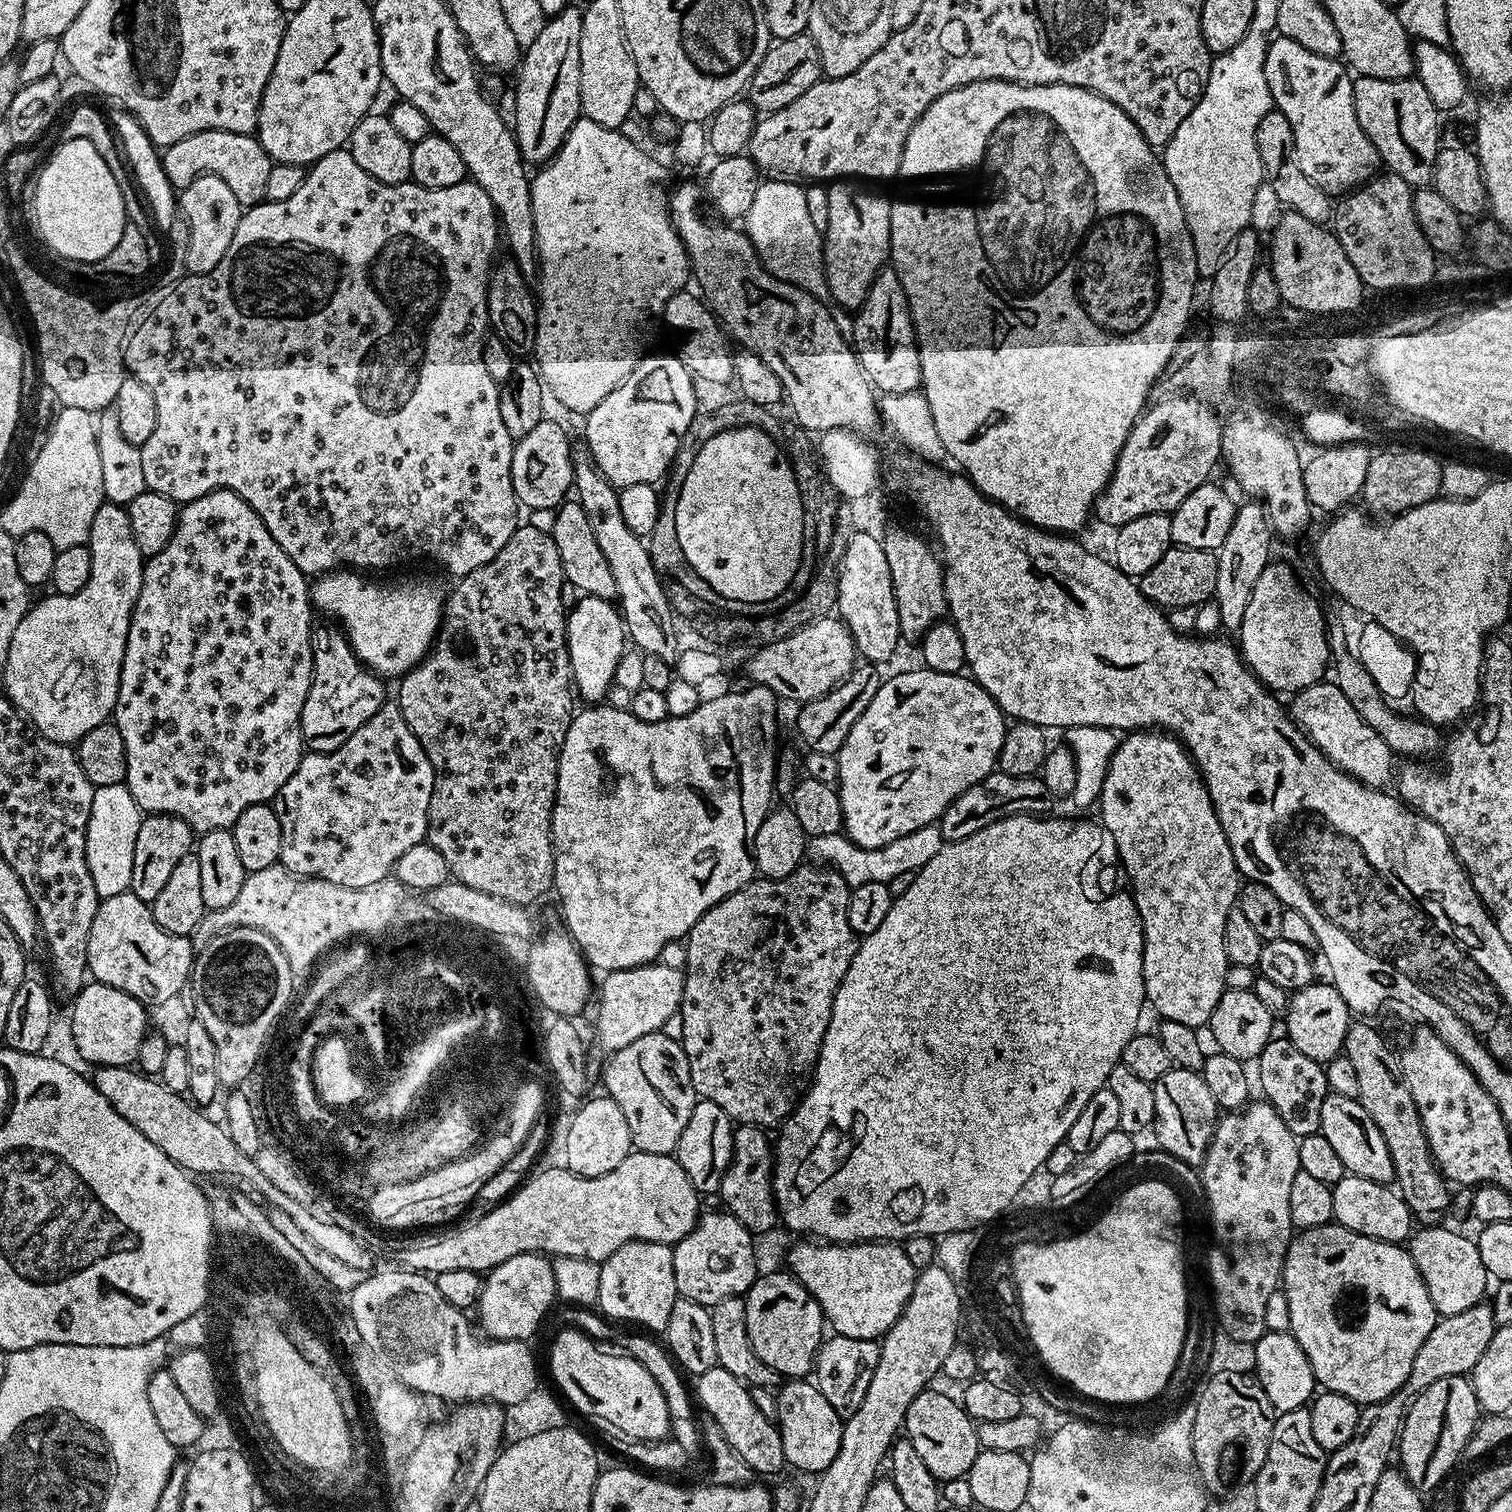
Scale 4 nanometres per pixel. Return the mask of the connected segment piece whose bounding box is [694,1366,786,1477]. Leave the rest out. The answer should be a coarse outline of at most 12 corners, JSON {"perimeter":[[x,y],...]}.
{"perimeter":[[695,1377],[699,1407],[756,1474],[785,1467],[780,1429],[744,1381]]}

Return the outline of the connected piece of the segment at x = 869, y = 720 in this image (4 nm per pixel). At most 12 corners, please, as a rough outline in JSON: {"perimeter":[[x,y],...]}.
{"perimeter":[[971,675],[881,683],[835,753],[843,835],[881,848],[997,771]]}

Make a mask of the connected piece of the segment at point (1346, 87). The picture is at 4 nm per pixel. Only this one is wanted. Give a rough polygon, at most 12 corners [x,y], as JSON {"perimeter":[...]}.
{"perimeter":[[1294,38],[1269,39],[1275,111],[1302,174],[1333,198],[1367,184],[1378,150],[1353,73]]}

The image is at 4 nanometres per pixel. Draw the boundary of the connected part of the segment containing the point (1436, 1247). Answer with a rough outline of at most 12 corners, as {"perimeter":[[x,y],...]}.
{"perimeter":[[1417,1227],[1406,1247],[1440,1316],[1490,1285],[1473,1237]]}

